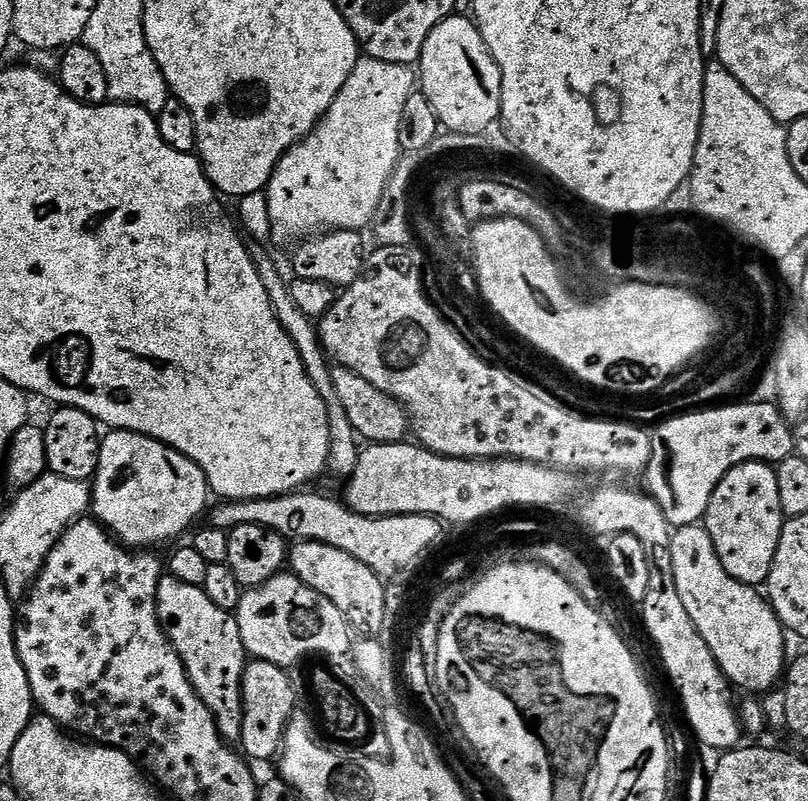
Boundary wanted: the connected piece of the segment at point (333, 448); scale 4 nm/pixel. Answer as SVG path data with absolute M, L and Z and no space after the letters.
M254 243L251 245L250 251L252 261L256 263L258 274L266 286L266 294L270 294L270 306L274 306L274 314L278 318L278 322L282 322L286 334L290 334L290 342L294 342L294 350L298 350L298 358L302 358L302 366L306 366L306 374L310 378L310 382L314 382L314 390L318 390L318 394L322 394L322 398L326 402L328 421L330 422L330 454L328 455L327 471L333 472L340 482L347 481L348 477L354 474L354 466L360 457L362 444L354 426L346 416L346 411L342 408L342 403L338 400L338 394L335 393L330 357L324 347L320 345L320 333L317 325L306 314L302 314L302 310L298 310L298 302L294 302L294 294L289 281L287 279L284 281L284 276L280 273L279 266L272 261L271 254L262 245Z

